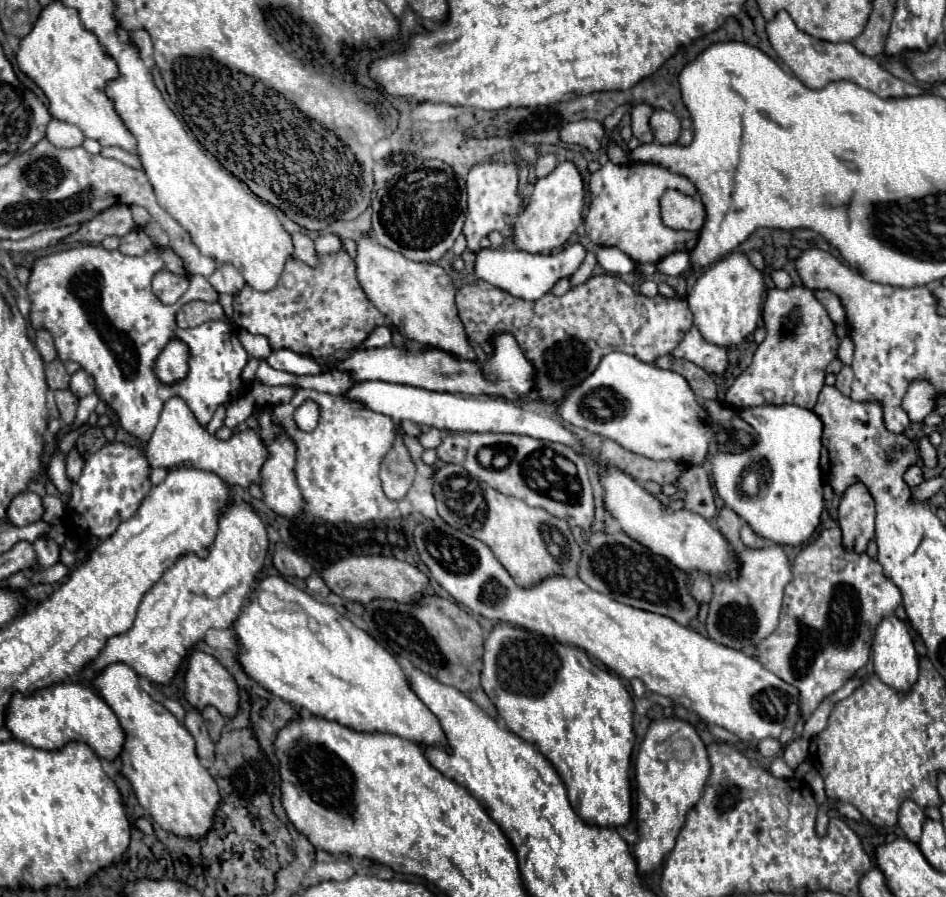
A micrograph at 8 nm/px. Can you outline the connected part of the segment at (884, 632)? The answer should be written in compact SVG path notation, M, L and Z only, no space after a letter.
M896 615L882 619L882 623L876 627L876 635L872 639L872 655L874 655L874 673L880 677L880 681L884 681L888 687L900 693L908 693L908 689L912 689L918 677L918 657L908 627Z

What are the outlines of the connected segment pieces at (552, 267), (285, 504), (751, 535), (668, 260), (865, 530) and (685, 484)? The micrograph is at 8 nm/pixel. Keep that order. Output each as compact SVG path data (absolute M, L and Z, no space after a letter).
M580 243L566 245L558 253L550 255L532 255L526 251L504 251L504 249L480 249L476 257L476 275L506 293L522 299L540 299L546 295L562 277L572 277L574 271L582 265L586 257L586 249Z
M262 411L260 413L260 421L258 421L258 427L260 427L260 433L262 433L262 439L266 441L268 445L268 461L264 463L262 467L262 493L264 493L264 503L276 513L276 515L282 515L282 517L296 517L304 511L304 497L296 485L296 475L294 475L294 459L296 459L296 447L294 443L286 437L286 435L280 435L280 429L276 425L272 425L270 421L270 411Z
M748 525L742 527L742 533L744 533L744 543L746 543L746 547L750 547L750 549L760 549L760 547L766 545L766 539L758 537Z
M684 251L672 253L672 255L668 255L668 257L664 257L662 261L656 263L660 273L672 275L672 277L678 277L684 269L688 269L688 265L690 265L690 255L684 253Z
M856 481L844 491L838 507L838 523L846 549L854 549L858 553L866 551L868 541L874 537L874 517L874 499L866 485Z
M688 467L674 483L680 491L686 491L686 509L702 515L704 519L712 519L716 515L716 503L714 493L710 485L710 477L704 467Z

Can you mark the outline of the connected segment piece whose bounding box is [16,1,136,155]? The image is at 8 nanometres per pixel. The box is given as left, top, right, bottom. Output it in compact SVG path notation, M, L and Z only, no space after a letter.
M60 1L44 7L30 35L20 41L16 59L20 69L46 93L54 119L76 125L84 137L96 139L102 147L116 145L136 155L136 137L128 133L128 127L112 109L112 99L104 93L106 83L120 75L118 65L96 35L84 29L76 9L64 7Z

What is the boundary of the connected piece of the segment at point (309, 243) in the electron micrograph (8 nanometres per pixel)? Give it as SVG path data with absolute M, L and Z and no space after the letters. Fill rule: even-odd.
M294 233L292 241L294 241L294 249L296 249L294 257L304 261L306 265L316 267L318 265L318 253L314 249L314 241L308 235L304 235L304 233Z

